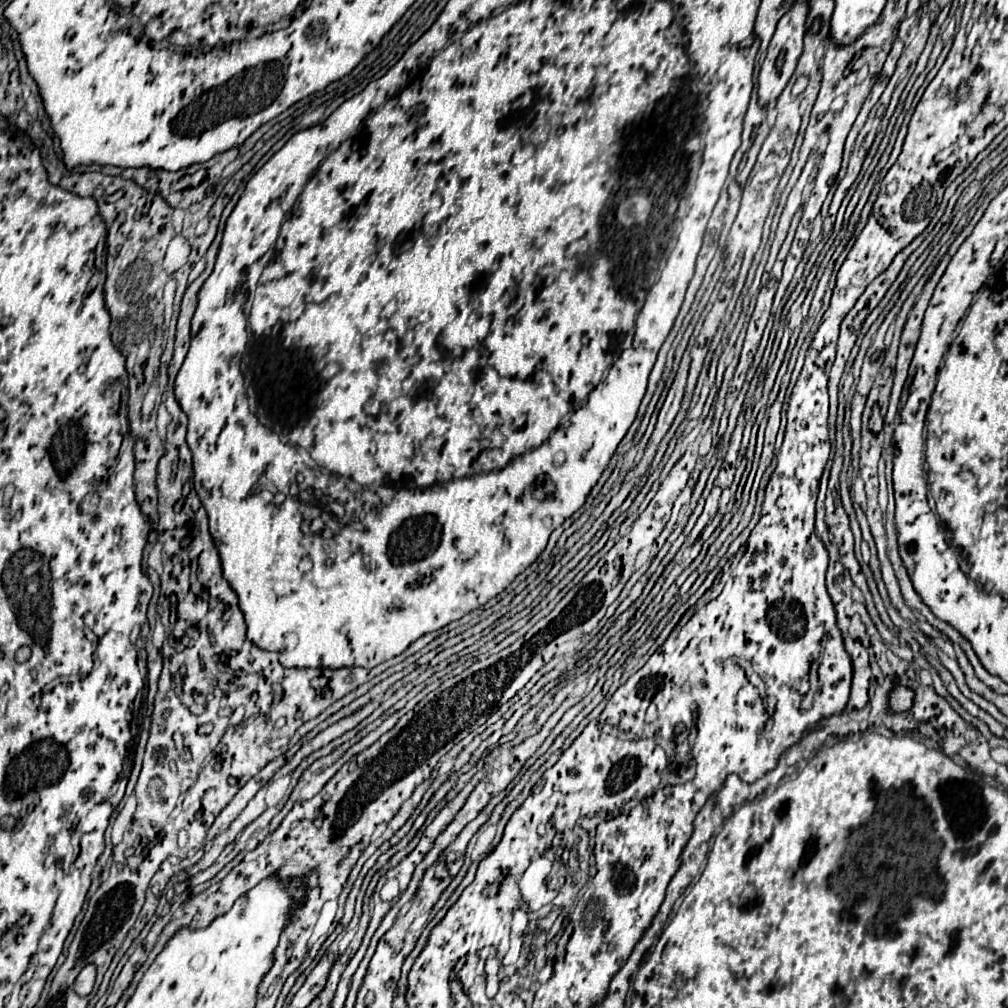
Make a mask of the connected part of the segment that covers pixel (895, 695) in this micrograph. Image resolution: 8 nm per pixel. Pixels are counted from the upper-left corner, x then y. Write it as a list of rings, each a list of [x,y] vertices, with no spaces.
[[[893,684],[893,692],[889,692],[889,708],[893,708],[893,712],[905,712],[905,708],[913,708],[913,696],[913,688]]]

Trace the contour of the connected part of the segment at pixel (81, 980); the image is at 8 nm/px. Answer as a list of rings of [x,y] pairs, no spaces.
[[[85,966],[81,970],[81,974],[77,976],[77,980],[75,980],[75,992],[79,996],[87,996],[91,992],[91,988],[93,988],[93,982],[95,982],[95,968]]]

